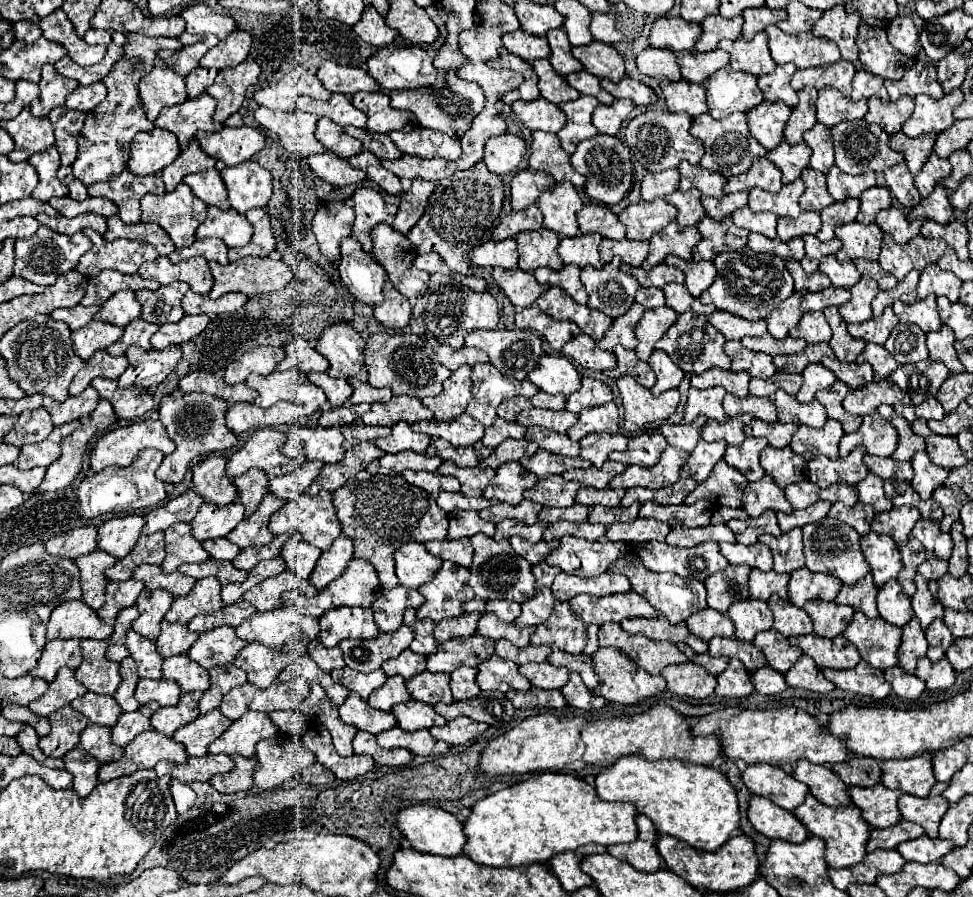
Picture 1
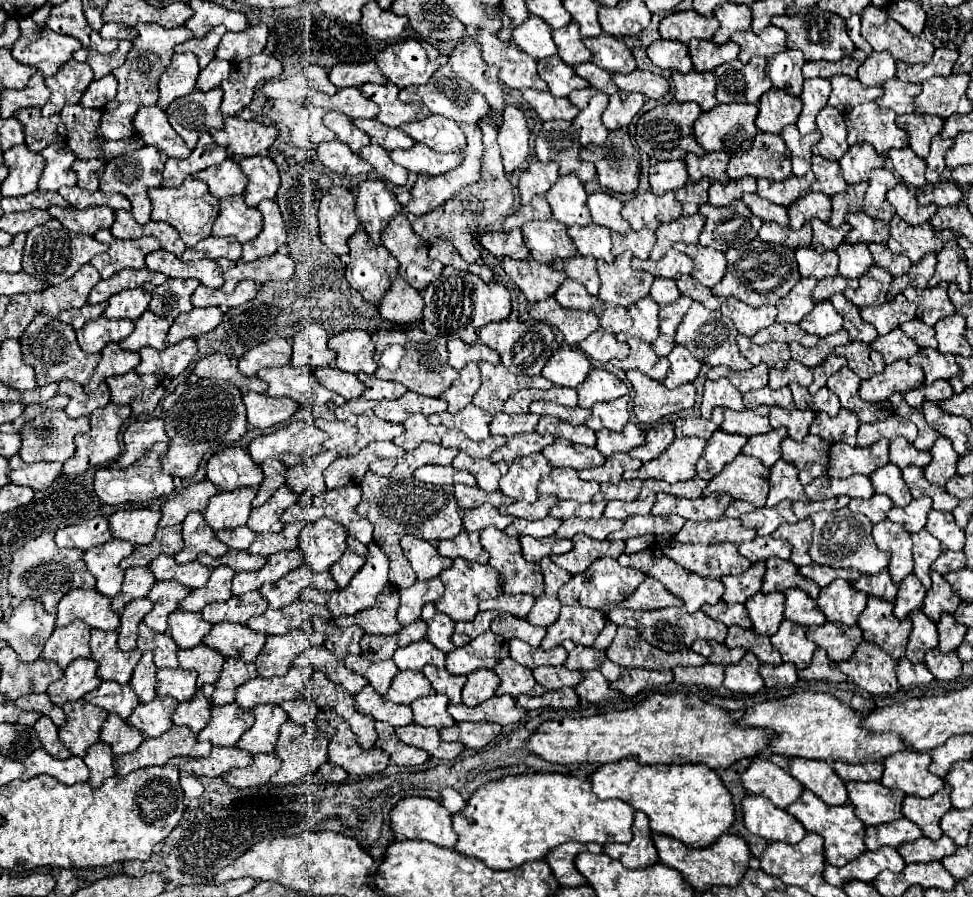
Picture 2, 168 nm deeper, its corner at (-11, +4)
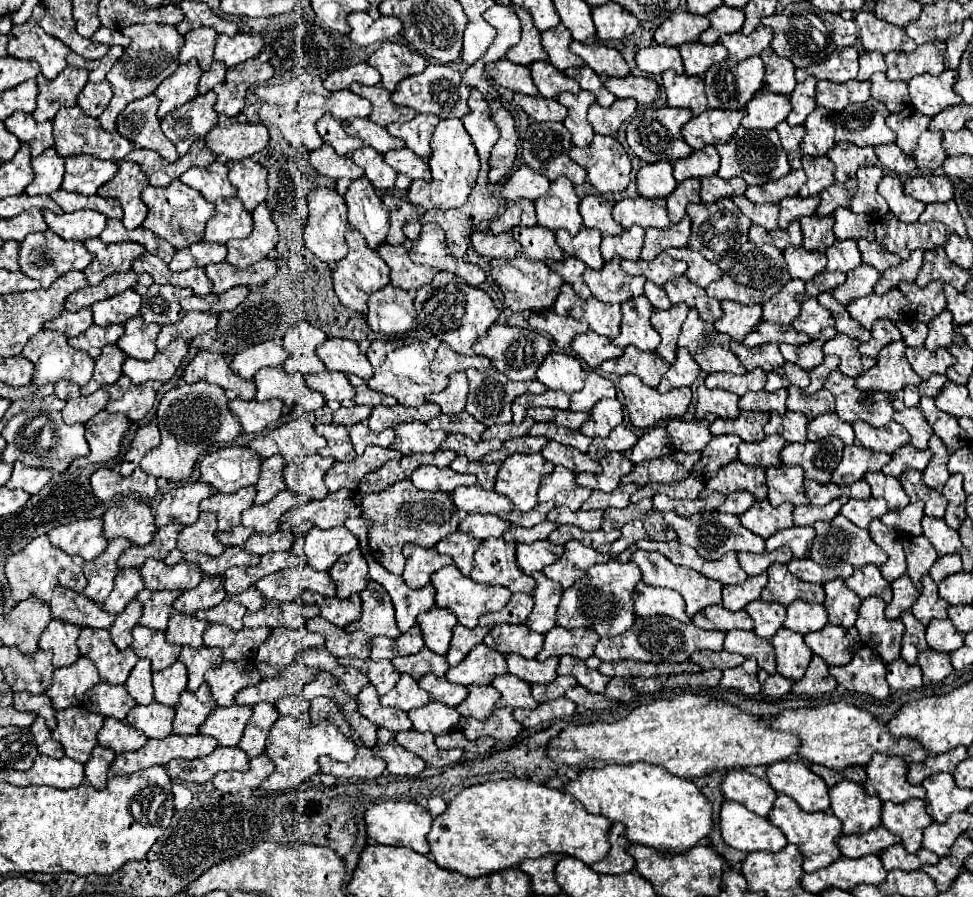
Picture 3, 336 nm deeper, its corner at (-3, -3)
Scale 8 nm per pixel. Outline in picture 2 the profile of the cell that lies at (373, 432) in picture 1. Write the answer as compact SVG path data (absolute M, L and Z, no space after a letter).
M371 412L357 418L357 446L365 448L369 442L375 440L393 440L395 436L403 434L401 424L391 424L385 420L379 420Z

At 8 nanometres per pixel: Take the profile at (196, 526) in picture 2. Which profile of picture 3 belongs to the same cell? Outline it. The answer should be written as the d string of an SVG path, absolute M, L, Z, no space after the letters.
M201 513L197 523L187 525L179 537L177 547L171 551L171 555L165 559L167 565L175 565L187 551L199 551L211 557L217 557L225 551L225 545L215 539L217 531L217 515L215 513Z

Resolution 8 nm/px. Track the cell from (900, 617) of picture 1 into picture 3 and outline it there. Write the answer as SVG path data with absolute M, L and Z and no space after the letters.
M901 575L897 581L891 583L891 587L893 587L893 601L885 607L885 615L887 619L899 619L901 613L913 607L913 603L919 597L919 591L911 583L909 575Z

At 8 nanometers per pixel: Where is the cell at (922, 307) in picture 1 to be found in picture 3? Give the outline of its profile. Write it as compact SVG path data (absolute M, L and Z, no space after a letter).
M931 281L927 287L917 287L917 283L899 283L899 289L909 301L909 313L913 319L929 323L945 309L943 281Z

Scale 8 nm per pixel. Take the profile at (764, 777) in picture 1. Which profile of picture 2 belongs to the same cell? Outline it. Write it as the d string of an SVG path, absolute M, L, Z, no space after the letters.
M753 758L741 780L747 792L761 794L779 808L791 806L791 802L799 800L805 790L793 776L789 776L789 772L765 758Z

